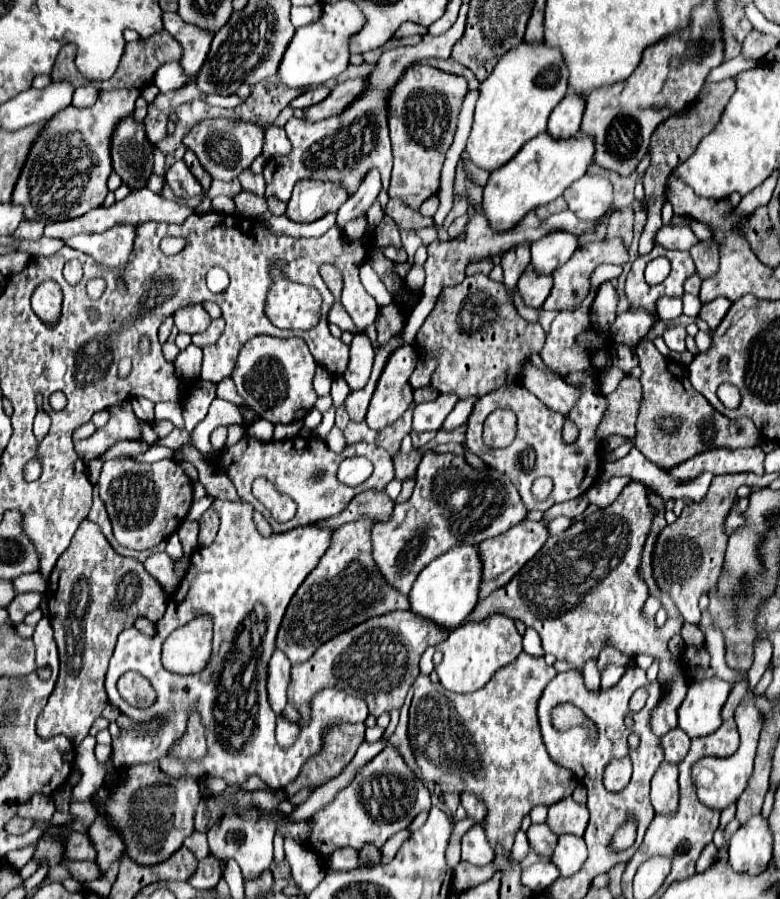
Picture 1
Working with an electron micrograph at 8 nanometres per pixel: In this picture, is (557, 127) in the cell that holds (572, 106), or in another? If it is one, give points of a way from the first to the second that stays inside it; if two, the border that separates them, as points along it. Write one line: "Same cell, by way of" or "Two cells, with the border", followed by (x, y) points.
Same cell, by way of (559, 114)

